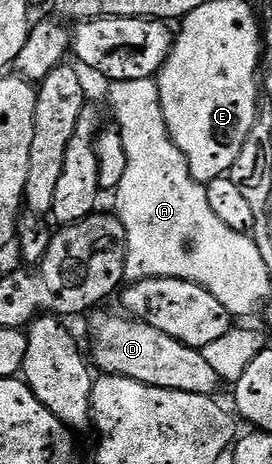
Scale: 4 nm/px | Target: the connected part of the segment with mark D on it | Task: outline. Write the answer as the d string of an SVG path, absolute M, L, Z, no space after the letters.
M123 313L118 314L99 315L91 323L89 359L96 368L100 367L98 370L102 374L120 375L141 381L147 387L173 389L181 393L216 394L221 380L205 362L202 350L187 347L181 341L153 329L148 323L140 323Z

